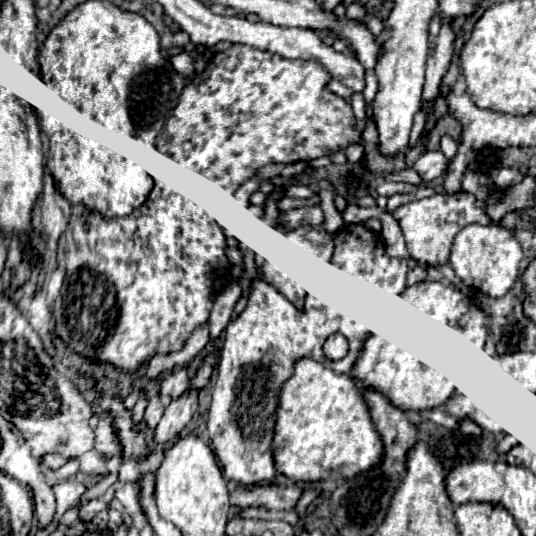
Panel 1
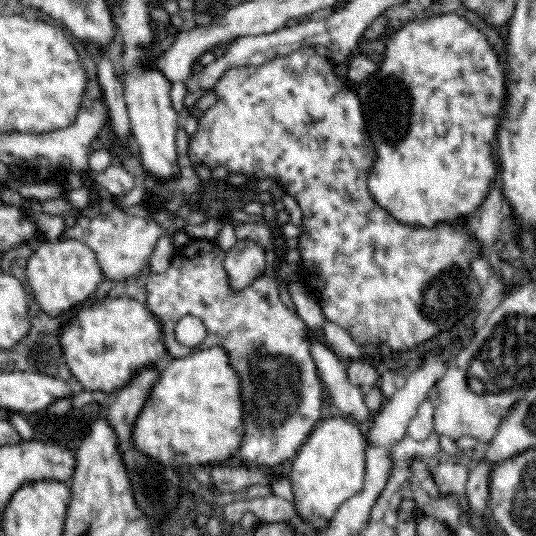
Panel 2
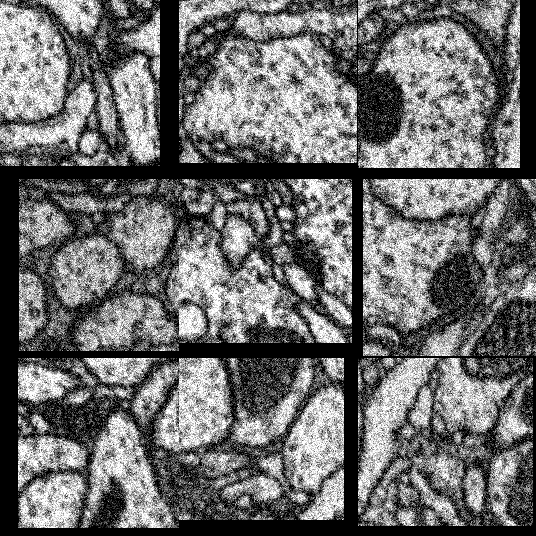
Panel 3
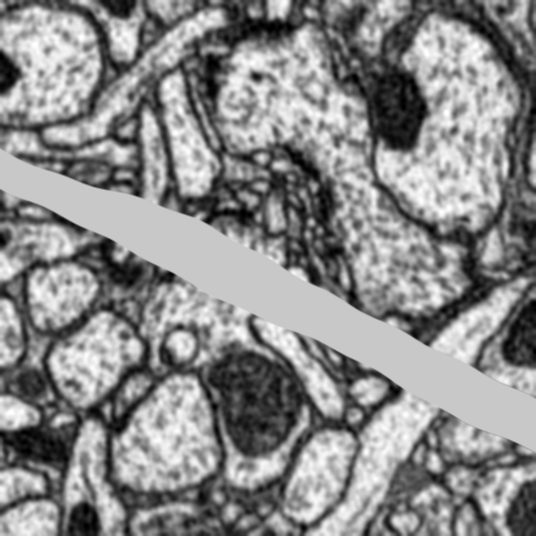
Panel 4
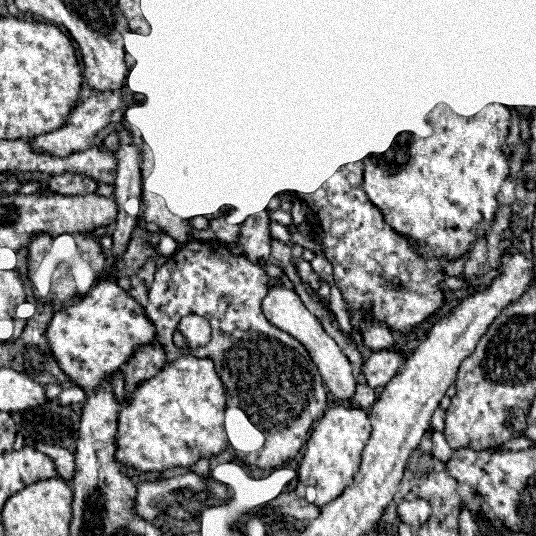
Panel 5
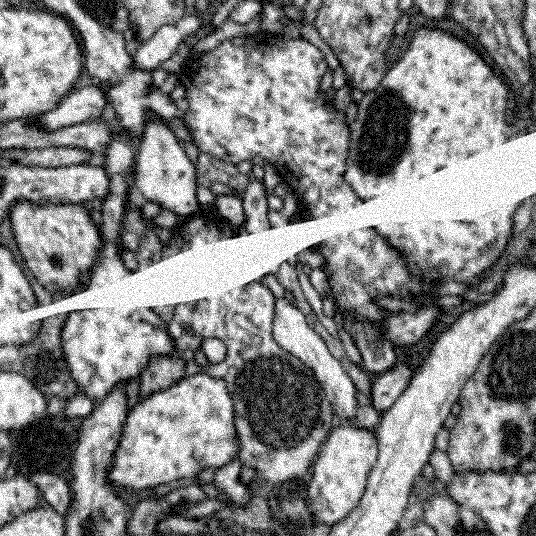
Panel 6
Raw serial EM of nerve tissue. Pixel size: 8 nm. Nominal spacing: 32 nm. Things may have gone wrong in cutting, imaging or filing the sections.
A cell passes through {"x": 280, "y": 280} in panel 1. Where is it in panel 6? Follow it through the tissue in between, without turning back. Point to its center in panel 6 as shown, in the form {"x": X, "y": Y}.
{"x": 255, "y": 205}

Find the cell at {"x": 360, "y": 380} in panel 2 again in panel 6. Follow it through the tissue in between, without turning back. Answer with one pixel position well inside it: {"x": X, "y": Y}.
{"x": 387, "y": 388}

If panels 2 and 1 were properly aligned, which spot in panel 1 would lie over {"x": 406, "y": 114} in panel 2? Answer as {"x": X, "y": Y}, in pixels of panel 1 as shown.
{"x": 133, "y": 105}

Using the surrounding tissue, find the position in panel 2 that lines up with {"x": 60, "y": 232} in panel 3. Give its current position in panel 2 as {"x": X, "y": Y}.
{"x": 32, "y": 234}

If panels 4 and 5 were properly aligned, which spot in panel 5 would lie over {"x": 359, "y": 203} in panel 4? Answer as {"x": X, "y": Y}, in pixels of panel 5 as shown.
{"x": 349, "y": 224}

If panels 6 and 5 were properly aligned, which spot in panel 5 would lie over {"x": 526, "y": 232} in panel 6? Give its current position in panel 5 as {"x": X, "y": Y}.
{"x": 513, "y": 211}

